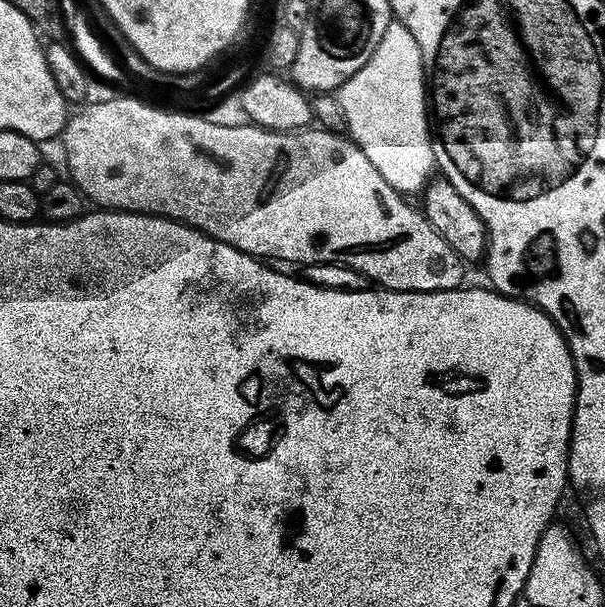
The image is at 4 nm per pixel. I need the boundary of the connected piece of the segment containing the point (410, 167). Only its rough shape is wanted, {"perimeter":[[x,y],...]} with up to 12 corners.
{"perimeter":[[392,21],[336,96],[399,193],[436,171],[420,45]]}

